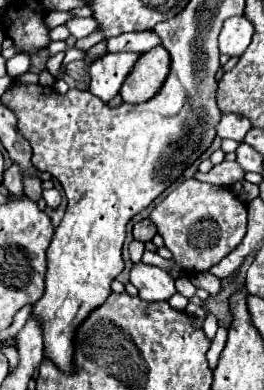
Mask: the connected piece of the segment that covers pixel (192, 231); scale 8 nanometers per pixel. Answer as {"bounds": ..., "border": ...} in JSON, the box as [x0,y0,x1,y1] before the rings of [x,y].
{"bounds":[150,178,248,272],"border":[[[190,178],[172,190],[150,214],[164,238],[164,246],[174,254],[174,262],[188,272],[204,272],[228,256],[244,238],[248,212],[246,204],[226,186],[212,186]]]}

